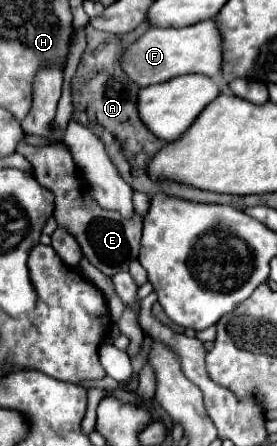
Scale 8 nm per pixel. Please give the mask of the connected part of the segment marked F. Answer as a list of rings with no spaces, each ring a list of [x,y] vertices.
[[[212,19],[180,29],[152,27],[138,41],[128,45],[120,61],[124,73],[128,73],[128,77],[132,77],[132,81],[136,81],[136,85],[140,87],[148,87],[152,83],[164,83],[168,79],[190,73],[216,77],[220,73],[220,63],[222,63],[222,45],[220,45],[218,29],[212,23]]]

